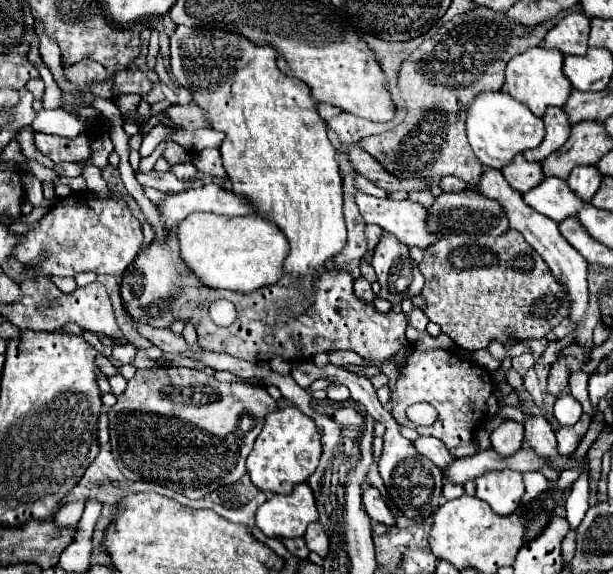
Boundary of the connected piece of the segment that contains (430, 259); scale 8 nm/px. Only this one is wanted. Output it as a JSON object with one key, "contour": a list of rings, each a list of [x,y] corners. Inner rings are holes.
{"contour":[[[507,230],[505,234],[493,238],[493,236],[447,236],[447,238],[441,238],[437,240],[435,244],[431,244],[429,248],[423,250],[423,262],[419,264],[419,270],[421,274],[425,276],[425,288],[421,292],[423,300],[425,300],[425,306],[421,308],[425,312],[425,316],[429,318],[429,322],[435,322],[441,326],[441,330],[461,348],[465,350],[481,350],[481,348],[487,348],[489,342],[499,342],[501,346],[505,348],[511,348],[515,346],[517,342],[523,342],[523,340],[533,340],[533,338],[545,338],[569,312],[569,300],[565,300],[565,292],[561,292],[561,286],[553,280],[551,272],[549,272],[549,266],[545,264],[545,260],[541,260],[541,256],[537,252],[533,252],[533,248],[529,248],[529,244],[525,244],[525,238],[517,232],[517,230]]]}

